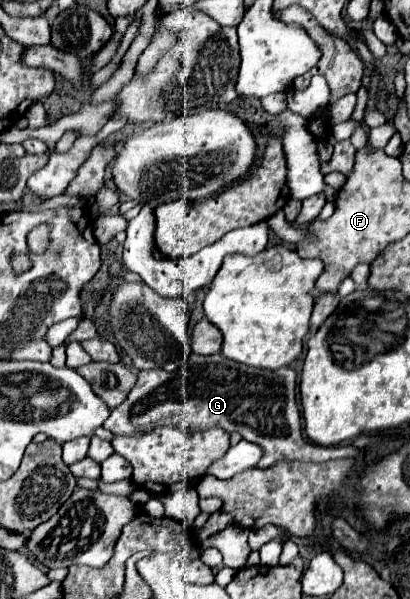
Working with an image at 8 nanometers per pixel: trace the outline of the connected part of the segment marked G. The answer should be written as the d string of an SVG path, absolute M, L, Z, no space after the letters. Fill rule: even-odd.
M222 354L212 356L198 356L196 362L190 362L190 366L182 366L174 372L166 370L140 370L138 382L128 394L128 398L110 412L110 418L104 422L104 428L110 430L116 436L134 436L142 432L150 432L162 426L176 426L184 432L202 432L212 426L224 428L226 432L240 432L242 438L248 442L254 442L262 446L264 456L258 468L272 466L280 460L300 460L300 462L324 462L332 458L356 458L360 454L360 448L352 444L336 446L336 448L324 448L316 446L302 434L302 418L296 404L296 370L290 366L278 368L278 370L266 370L266 368L252 368L234 360L224 358Z

